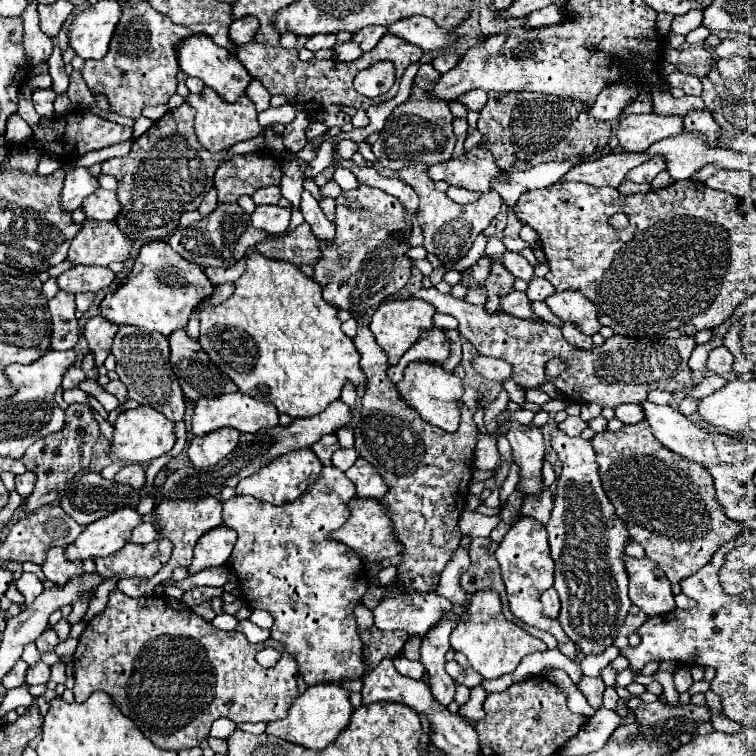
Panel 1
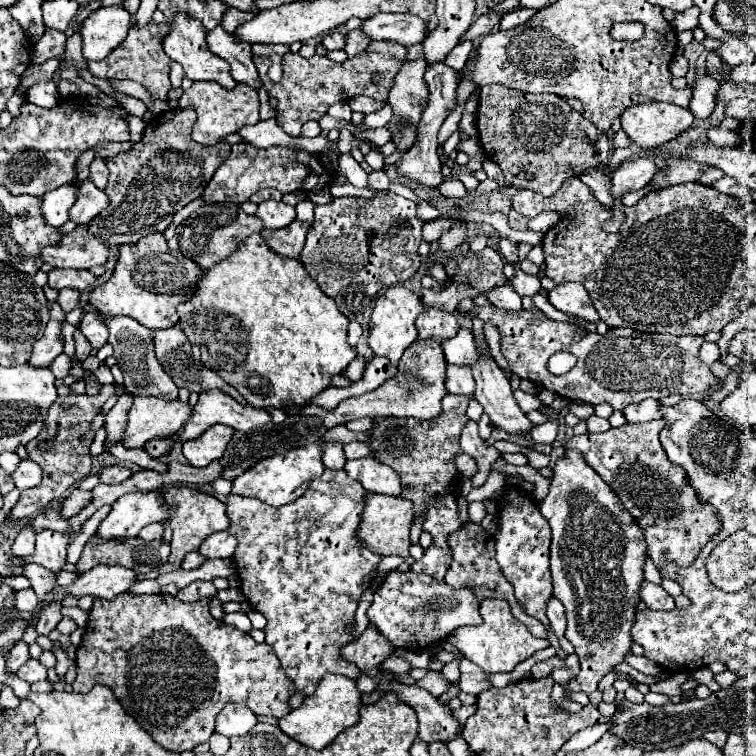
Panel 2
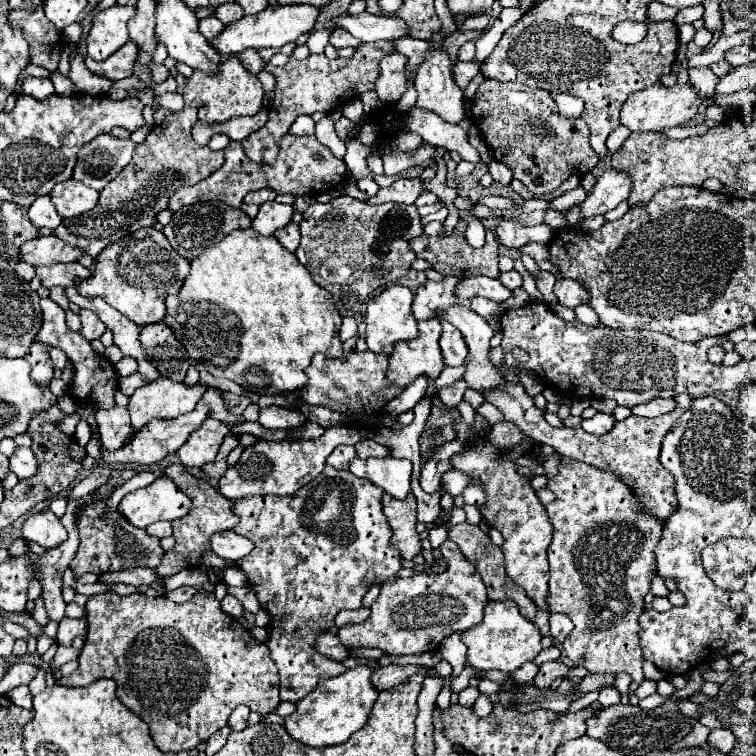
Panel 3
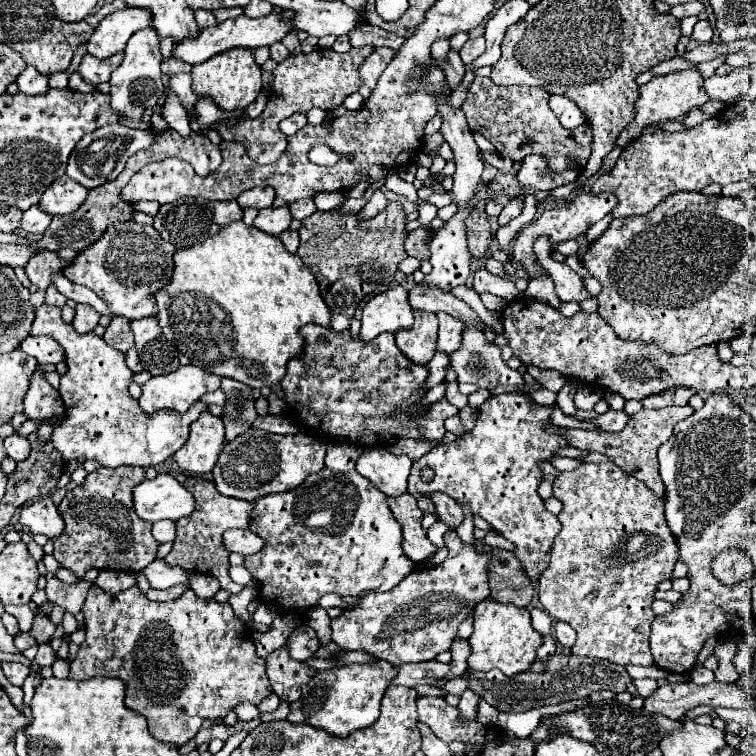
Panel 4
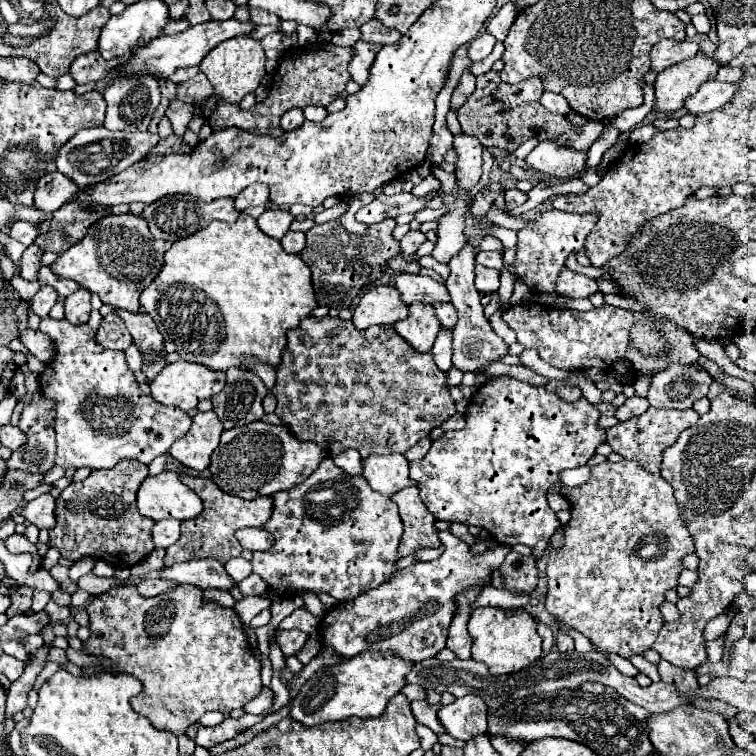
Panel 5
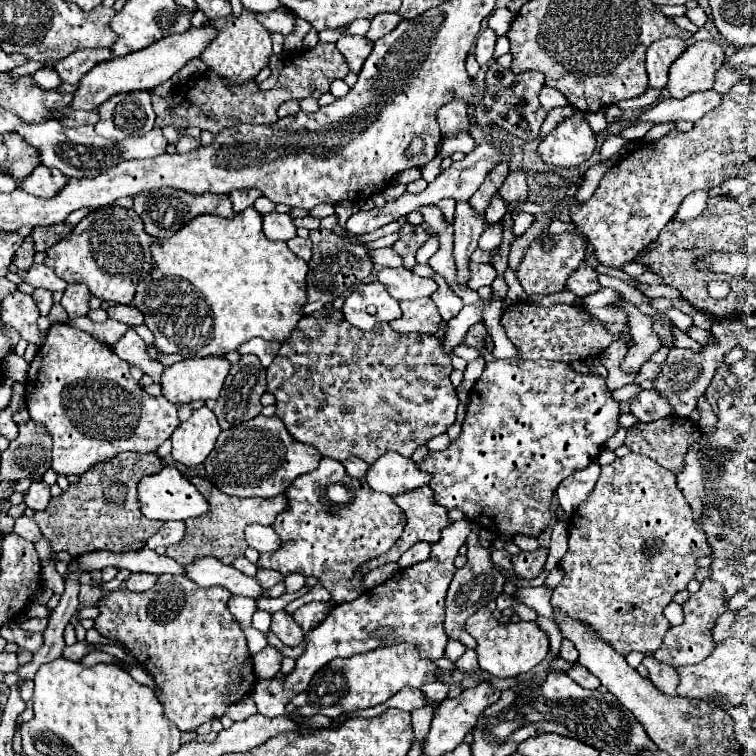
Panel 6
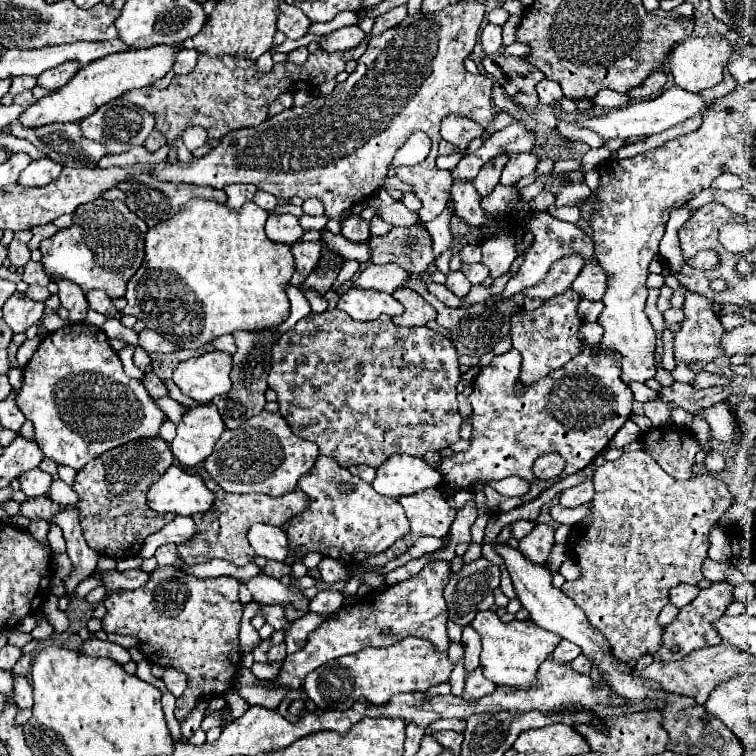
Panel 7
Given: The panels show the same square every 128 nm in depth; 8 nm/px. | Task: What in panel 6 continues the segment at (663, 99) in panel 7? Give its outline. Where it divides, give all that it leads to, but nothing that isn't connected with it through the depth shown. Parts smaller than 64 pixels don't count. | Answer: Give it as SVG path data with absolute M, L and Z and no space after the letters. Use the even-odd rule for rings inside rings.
M706 90L706 92L696 92L692 96L686 96L682 100L664 100L652 108L648 108L646 112L640 114L638 122L646 122L652 120L656 124L664 124L664 122L678 122L678 120L690 120L696 122L700 120L704 114L708 114L710 110L714 110L722 100L722 94L718 94L716 90Z

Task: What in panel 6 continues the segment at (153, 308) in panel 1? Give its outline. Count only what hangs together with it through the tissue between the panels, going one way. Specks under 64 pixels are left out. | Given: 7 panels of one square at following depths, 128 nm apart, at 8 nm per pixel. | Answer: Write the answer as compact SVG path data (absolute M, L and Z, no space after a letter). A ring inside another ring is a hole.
M116 206L110 210L96 210L94 214L86 216L70 236L46 252L48 256L44 262L68 284L86 284L88 290L100 300L130 304L134 300L138 282L144 280L154 266L150 254L150 246L154 242L156 238L144 232L144 224L134 210Z

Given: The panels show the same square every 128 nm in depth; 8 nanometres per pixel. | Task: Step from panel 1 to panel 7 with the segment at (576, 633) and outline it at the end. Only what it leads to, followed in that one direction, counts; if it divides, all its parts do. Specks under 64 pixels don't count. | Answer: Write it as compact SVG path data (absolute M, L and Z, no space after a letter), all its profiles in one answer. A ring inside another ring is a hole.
M642 450L626 452L626 454L622 454L618 460L602 464L600 468L596 468L592 482L594 482L596 494L594 494L594 498L592 498L592 502L590 502L590 514L584 516L578 524L572 526L570 538L568 538L568 554L570 554L572 560L576 560L576 562L580 564L580 578L578 578L578 580L572 580L572 582L564 582L560 590L562 590L568 598L572 598L572 600L576 602L576 606L580 606L580 608L586 612L590 624L592 624L594 628L598 628L598 630L606 636L606 640L612 644L614 654L616 654L620 660L624 660L624 662L632 662L632 660L638 660L638 658L644 656L644 654L656 654L656 652L660 650L664 628L658 624L658 614L660 614L660 610L670 602L670 594L668 594L670 588L674 588L676 584L682 584L682 582L698 584L700 580L704 580L704 576L702 576L702 564L704 564L704 560L708 558L708 548L710 548L708 534L710 534L712 526L716 526L718 520L720 520L720 518L728 512L728 508L734 504L734 496L728 492L728 488L726 488L724 482L720 482L720 480L716 480L716 478L712 478L712 476L690 478L690 480L684 480L684 482L672 478L672 476L668 476L668 474L656 464L656 460L654 460L650 454L646 454L646 452L642 452Z

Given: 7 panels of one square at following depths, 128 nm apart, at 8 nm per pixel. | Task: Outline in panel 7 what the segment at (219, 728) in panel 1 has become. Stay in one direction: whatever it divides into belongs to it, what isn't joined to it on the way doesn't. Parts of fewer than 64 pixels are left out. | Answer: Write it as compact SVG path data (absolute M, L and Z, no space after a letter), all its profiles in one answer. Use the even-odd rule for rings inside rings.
M430 560L416 576L404 582L398 582L394 586L386 586L382 588L384 592L370 590L352 606L340 608L330 620L326 620L308 636L308 642L302 650L286 656L284 666L276 678L276 686L288 692L300 690L306 674L326 664L328 660L334 660L346 654L356 654L368 646L386 648L408 636L430 640L438 652L448 650L450 646L450 640L446 634L448 612L446 612L446 602L442 594L444 594L444 586L450 580L450 574L452 574L450 562Z

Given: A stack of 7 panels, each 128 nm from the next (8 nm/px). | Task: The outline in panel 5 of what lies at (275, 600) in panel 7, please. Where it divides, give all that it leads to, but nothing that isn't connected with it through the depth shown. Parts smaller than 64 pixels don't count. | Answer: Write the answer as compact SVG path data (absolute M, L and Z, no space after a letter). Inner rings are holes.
M194 560L194 562L164 566L158 578L176 584L192 584L202 590L206 588L230 590L234 586L234 580L226 574L224 566L218 560Z

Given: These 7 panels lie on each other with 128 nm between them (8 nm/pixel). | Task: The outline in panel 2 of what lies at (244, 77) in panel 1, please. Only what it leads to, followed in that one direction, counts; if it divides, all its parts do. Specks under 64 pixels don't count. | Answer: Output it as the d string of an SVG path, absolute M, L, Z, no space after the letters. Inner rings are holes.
M176 16L176 20L170 24L170 28L172 28L170 34L164 38L164 52L184 68L186 78L212 80L212 82L218 82L226 90L232 90L236 86L236 80L232 78L228 64L222 58L212 56L212 52L206 44L206 28L200 24L200 20L188 20L188 16Z

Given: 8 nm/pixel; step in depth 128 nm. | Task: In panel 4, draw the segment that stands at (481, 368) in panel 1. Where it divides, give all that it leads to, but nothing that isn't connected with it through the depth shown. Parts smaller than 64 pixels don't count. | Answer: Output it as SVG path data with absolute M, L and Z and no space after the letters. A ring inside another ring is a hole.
M438 314L440 320L440 332L438 332L438 350L444 352L446 356L452 356L462 342L462 330L460 324L456 324L456 320L452 320L452 316L446 314ZM448 366L448 368L446 368L445 380L447 383L446 398L448 398L448 402L456 406L459 410L467 406L468 397L460 393L456 372L452 370L452 366Z

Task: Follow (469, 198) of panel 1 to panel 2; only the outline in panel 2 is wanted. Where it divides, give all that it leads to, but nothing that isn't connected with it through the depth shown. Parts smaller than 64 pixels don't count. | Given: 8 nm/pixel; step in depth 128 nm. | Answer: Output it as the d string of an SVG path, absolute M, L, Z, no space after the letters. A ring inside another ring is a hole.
M446 180L446 182L442 182L442 186L438 188L444 196L450 196L450 198L458 198L458 200L462 200L464 196L466 196L466 188L464 188L464 184L460 182L460 180Z

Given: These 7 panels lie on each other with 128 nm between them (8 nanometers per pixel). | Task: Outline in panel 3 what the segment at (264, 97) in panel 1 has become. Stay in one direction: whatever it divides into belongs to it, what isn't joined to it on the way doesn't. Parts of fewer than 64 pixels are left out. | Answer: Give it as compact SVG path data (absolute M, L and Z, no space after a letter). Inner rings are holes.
M210 16L208 20L200 20L200 32L208 42L212 42L218 34L222 34L222 30L224 30L224 24L216 16ZM244 50L244 52L240 52L240 54L234 54L240 62L242 62L242 66L250 72L250 74L258 74L260 70L262 70L262 66L264 66L264 62L260 60L260 56L258 56L258 52L256 50Z

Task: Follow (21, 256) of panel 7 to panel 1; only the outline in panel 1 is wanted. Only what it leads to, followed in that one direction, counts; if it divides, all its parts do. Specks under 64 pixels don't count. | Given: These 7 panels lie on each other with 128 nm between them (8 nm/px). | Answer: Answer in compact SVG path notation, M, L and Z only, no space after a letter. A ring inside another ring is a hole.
M74 266L72 270L60 274L58 288L64 292L98 292L108 288L114 282L116 274L110 268L102 266Z

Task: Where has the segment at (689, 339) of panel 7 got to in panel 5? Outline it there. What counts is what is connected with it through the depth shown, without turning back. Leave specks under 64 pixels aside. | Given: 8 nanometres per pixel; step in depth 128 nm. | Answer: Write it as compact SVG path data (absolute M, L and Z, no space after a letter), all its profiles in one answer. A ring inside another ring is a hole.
M670 364L664 372L660 372L656 378L650 382L648 390L648 404L654 408L676 408L676 410L688 410L692 408L694 400L704 398L708 394L708 386L712 384L710 374L698 368L682 368L680 364Z

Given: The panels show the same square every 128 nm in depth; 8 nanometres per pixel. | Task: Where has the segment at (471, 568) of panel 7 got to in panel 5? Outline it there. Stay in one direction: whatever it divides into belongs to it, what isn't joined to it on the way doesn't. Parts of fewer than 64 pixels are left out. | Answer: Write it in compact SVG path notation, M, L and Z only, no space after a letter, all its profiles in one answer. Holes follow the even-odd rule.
M450 522L450 528L448 528L454 536L458 536L460 540L464 540L464 542L468 542L468 544L474 544L474 538L470 536L470 532L468 532L468 526L464 526L464 524L460 524L460 522ZM476 588L476 592L468 592L468 596L458 596L458 614L450 624L450 632L448 632L448 648L456 654L456 658L468 660L470 658L470 646L472 646L472 638L466 630L468 624L468 606L470 602L474 602L474 598L480 594L482 588Z

